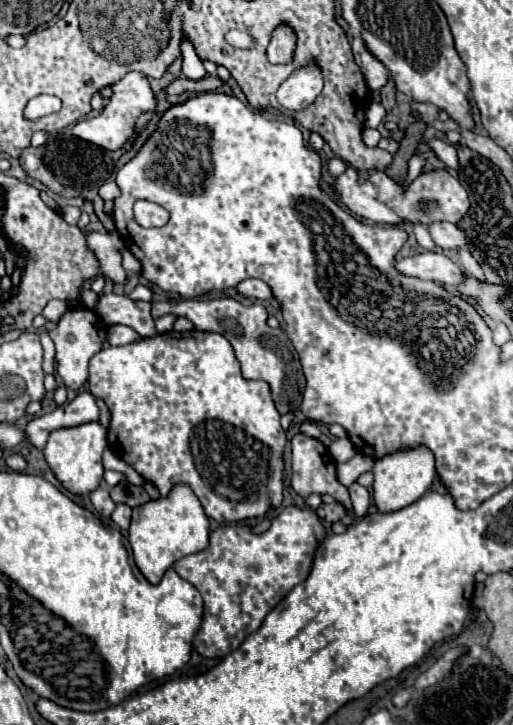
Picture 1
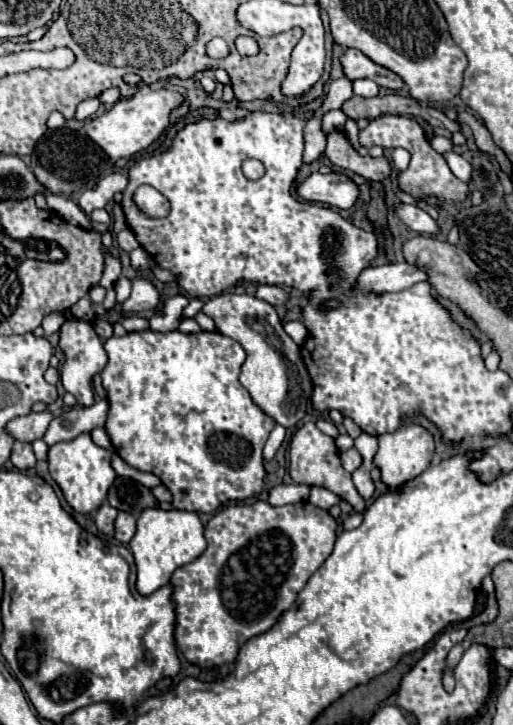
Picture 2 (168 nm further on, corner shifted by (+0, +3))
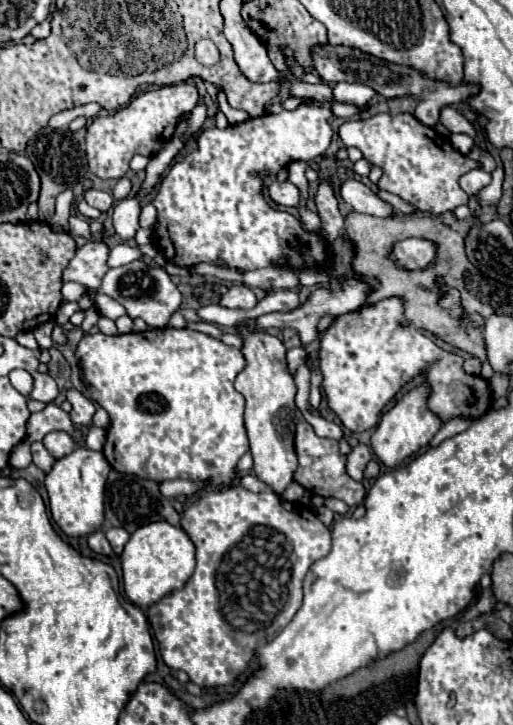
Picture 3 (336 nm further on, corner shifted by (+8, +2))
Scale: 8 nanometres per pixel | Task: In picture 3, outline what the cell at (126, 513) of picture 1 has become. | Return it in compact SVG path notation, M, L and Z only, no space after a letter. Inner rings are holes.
M106 525L104 535L106 535L106 539L108 539L108 543L112 545L112 549L114 549L116 555L122 553L124 545L126 545L128 539L130 539L130 535L128 535L124 529L120 529L120 527L110 527L110 525Z

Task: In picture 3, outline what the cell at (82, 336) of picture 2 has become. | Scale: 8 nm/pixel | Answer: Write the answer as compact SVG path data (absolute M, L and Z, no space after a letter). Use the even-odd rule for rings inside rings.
M70 389L68 391L68 401L72 403L70 417L76 427L92 427L92 417L96 413L96 407L90 399L86 399L80 391Z

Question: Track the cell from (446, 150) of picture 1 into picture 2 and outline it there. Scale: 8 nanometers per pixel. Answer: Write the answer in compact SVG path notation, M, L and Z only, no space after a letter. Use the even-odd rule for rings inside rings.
M448 152L448 154L444 154L444 158L446 158L446 162L448 162L448 166L450 166L450 170L452 170L452 174L454 174L456 178L460 178L462 182L468 182L468 180L470 180L472 166L470 166L460 154Z

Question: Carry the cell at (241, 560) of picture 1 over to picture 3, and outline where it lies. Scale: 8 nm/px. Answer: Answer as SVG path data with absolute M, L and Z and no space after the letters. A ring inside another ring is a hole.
M238 483L228 485L228 487L216 487L216 489L206 489L200 495L192 497L186 501L186 509L182 513L182 523L180 523L182 531L190 537L190 541L196 547L196 571L190 577L190 581L184 585L184 589L174 591L170 597L162 599L160 603L152 605L148 609L148 621L150 621L150 629L158 641L160 647L160 655L162 661L170 667L170 669L182 669L190 675L190 681L200 685L200 687L222 687L222 685L232 685L238 681L238 677L246 671L248 663L256 659L256 649L270 643L286 625L288 625L288 613L290 613L290 621L294 617L294 613L300 609L302 603L302 581L310 569L310 565L322 557L328 555L330 551L330 529L316 517L316 513L310 507L304 507L302 503L290 503L282 497L278 497L272 491L262 491L262 493L252 493L244 487L240 487Z

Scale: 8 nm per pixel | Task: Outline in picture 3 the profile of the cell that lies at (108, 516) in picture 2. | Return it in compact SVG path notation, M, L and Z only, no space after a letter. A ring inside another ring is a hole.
M104 531L92 533L92 535L88 537L88 545L90 545L90 549L92 549L94 553L102 553L102 555L106 555L106 557L114 557L112 547L110 547L110 543L108 543L106 537L104 537Z

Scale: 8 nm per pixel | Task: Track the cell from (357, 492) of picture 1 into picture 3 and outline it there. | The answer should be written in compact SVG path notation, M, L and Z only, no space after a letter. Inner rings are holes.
M358 445L358 447L354 447L352 451L350 451L350 455L348 455L348 463L346 463L346 471L348 471L348 475L352 477L352 479L356 479L356 481L362 481L362 477L364 477L364 469L366 469L366 463L372 459L372 453L370 453L370 449L366 447L366 445Z

